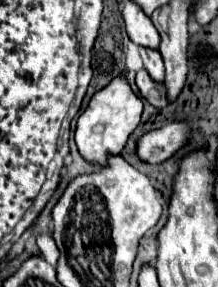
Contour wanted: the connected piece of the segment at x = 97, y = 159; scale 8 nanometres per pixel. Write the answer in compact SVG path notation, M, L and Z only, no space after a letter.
M126 73L114 77L104 89L96 91L86 107L86 111L78 117L76 123L76 145L86 161L94 165L106 165L106 155L118 155L126 145L130 133L140 123L142 115L142 99L130 89Z

